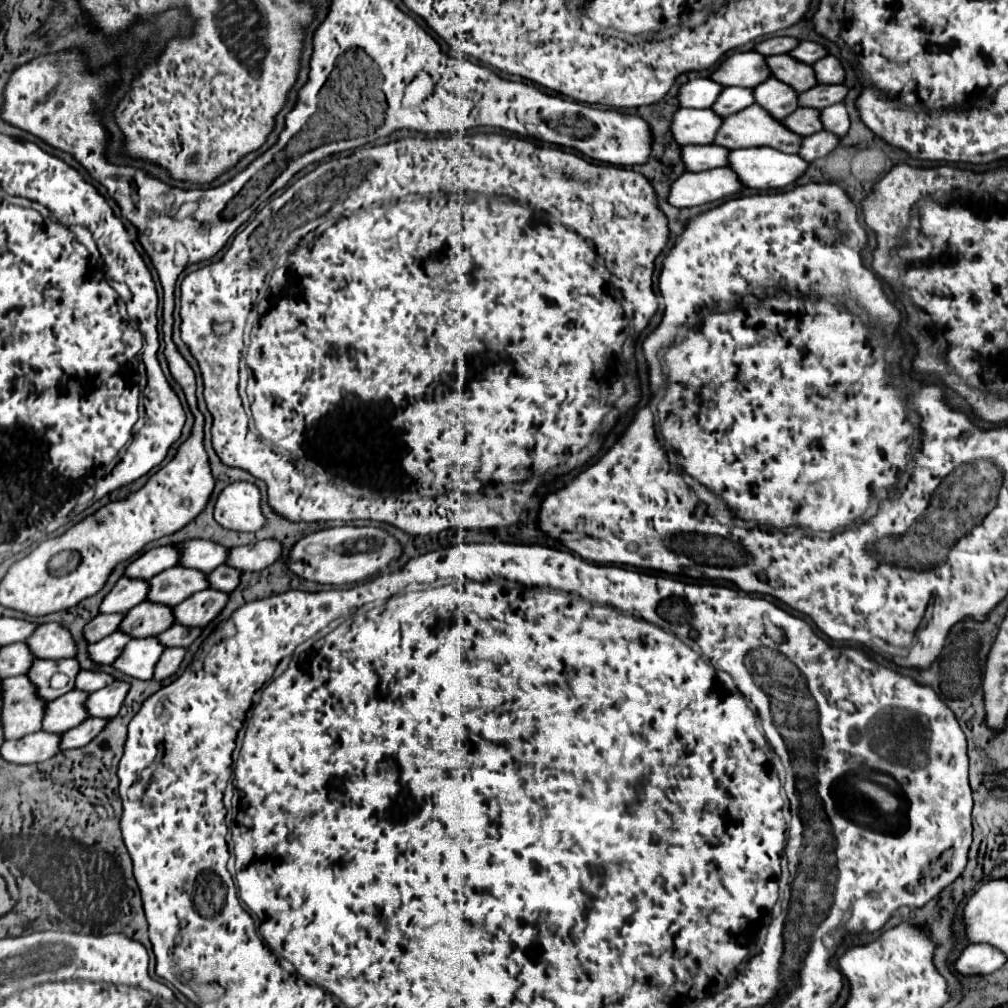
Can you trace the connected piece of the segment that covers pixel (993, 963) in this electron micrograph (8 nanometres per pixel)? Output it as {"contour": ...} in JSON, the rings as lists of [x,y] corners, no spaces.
{"contour":[[[989,944],[967,946],[961,956],[953,962],[953,970],[961,976],[979,976],[999,970],[1007,962],[1005,954]]]}

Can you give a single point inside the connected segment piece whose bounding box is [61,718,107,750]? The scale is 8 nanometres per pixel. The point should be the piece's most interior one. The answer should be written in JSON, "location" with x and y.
{"location":[86,731]}

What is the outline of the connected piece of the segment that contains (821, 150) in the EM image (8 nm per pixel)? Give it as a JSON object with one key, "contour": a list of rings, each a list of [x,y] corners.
{"contour":[[[821,130],[813,136],[803,138],[803,148],[799,150],[799,156],[803,156],[803,160],[807,160],[807,162],[813,162],[821,156],[827,156],[837,144],[839,144],[839,136],[835,136],[827,130]]]}

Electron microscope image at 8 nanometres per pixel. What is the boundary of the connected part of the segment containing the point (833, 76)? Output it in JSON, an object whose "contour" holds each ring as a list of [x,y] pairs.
{"contour":[[[825,56],[825,58],[817,60],[811,68],[813,68],[815,78],[817,78],[819,84],[835,84],[835,82],[841,84],[843,78],[845,78],[841,62],[833,56]]]}

